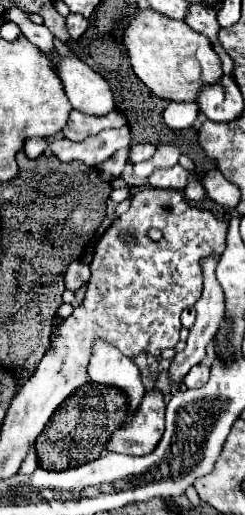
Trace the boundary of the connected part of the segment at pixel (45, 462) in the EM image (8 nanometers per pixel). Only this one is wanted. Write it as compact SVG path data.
M89 383L77 389L61 409L53 415L53 421L45 425L41 437L37 437L35 449L39 467L47 471L65 471L77 465L95 461L107 451L109 437L123 425L125 421L125 395L119 389Z

